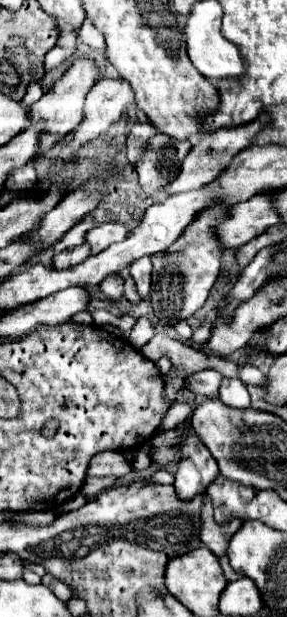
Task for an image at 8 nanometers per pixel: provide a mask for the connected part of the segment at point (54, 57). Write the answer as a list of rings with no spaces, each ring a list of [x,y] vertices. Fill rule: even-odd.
[[[54,47],[54,49],[50,49],[50,51],[46,53],[46,59],[44,59],[44,71],[50,71],[50,69],[58,67],[64,59],[72,57],[74,53],[76,53],[74,47],[72,47],[72,49],[62,49],[62,47]]]

